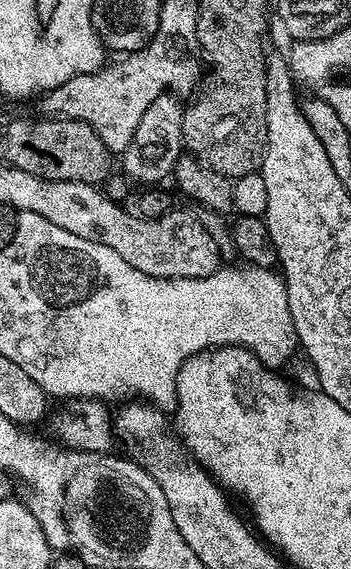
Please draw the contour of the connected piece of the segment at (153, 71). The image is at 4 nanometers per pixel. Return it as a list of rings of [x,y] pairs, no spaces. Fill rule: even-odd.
[[[150,42],[140,51],[123,55],[114,64],[70,78],[69,82],[45,93],[38,103],[45,115],[86,122],[102,138],[109,152],[121,154],[132,142],[140,120],[155,98],[172,89],[184,100],[195,95],[203,79],[204,64],[196,58],[192,68],[176,68],[176,60],[183,56],[181,47],[165,50]]]

